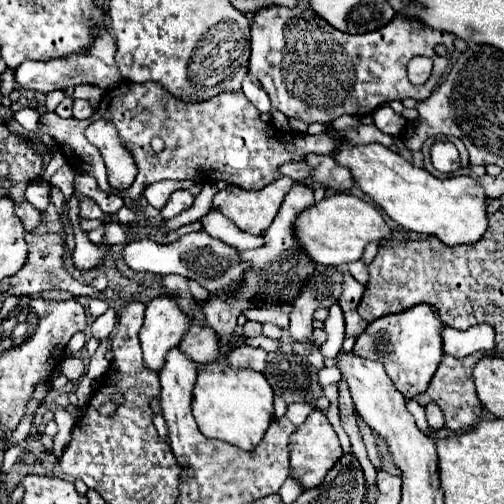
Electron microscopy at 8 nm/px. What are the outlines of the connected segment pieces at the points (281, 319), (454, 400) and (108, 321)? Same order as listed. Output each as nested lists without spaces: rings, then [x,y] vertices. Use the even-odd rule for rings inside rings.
[[[282,304],[271,308],[252,308],[243,312],[243,315],[252,321],[260,323],[271,322],[281,328],[288,328],[291,304]]]
[[[443,356],[429,388],[417,396],[417,402],[421,406],[427,406],[427,404],[437,404],[443,414],[445,414],[445,422],[447,422],[447,428],[459,432],[459,430],[467,430],[471,428],[479,414],[481,414],[481,402],[477,398],[477,392],[475,392],[475,386],[473,386],[473,368],[475,364],[481,360],[483,356],[467,356],[467,358],[451,358],[451,356]]]
[[[109,308],[105,314],[101,314],[101,316],[91,324],[91,332],[93,332],[93,336],[95,336],[97,340],[103,340],[103,338],[107,338],[107,336],[113,332],[115,324],[117,324],[117,312],[115,312],[113,308]]]

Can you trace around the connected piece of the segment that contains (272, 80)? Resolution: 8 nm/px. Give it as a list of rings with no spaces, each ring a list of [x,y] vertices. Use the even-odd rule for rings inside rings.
[[[267,6],[267,8],[253,12],[253,16],[251,16],[249,74],[265,88],[265,92],[271,98],[273,110],[279,110],[287,118],[297,118],[307,124],[311,124],[311,122],[331,124],[335,118],[339,118],[343,114],[365,116],[391,100],[403,100],[403,98],[413,98],[417,102],[425,100],[433,92],[435,84],[441,80],[441,76],[449,64],[449,54],[453,52],[453,40],[455,40],[453,34],[433,30],[427,24],[423,24],[421,20],[405,18],[401,14],[397,14],[381,30],[353,36],[353,34],[343,34],[343,32],[331,28],[331,24],[327,24],[311,8]],[[435,44],[445,44],[449,48],[449,54],[437,56],[433,50]],[[417,54],[429,56],[433,60],[431,78],[421,86],[411,84],[407,78],[407,62]]]

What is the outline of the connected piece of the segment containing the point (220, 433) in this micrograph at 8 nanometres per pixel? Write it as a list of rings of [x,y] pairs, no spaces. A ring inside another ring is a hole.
[[[225,356],[197,368],[191,410],[203,436],[253,450],[273,420],[273,390],[263,374],[251,368],[231,368]]]

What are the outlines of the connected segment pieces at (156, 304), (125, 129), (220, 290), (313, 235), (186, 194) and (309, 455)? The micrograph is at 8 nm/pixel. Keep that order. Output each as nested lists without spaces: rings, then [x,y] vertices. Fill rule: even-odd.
[[[169,296],[155,298],[147,304],[145,322],[139,330],[143,364],[147,370],[161,372],[167,352],[179,344],[189,324],[191,320],[177,308],[177,302]]]
[[[123,82],[113,90],[107,90],[99,102],[97,112],[89,118],[95,122],[105,118],[113,122],[119,130],[121,140],[131,150],[139,174],[127,192],[117,192],[123,198],[135,198],[143,194],[143,188],[157,182],[157,180],[197,180],[197,182],[211,182],[211,180],[227,180],[235,182],[245,190],[261,190],[267,184],[275,182],[283,174],[279,166],[283,162],[305,160],[307,154],[333,154],[343,142],[353,146],[359,144],[383,144],[393,148],[393,136],[379,132],[375,126],[351,126],[345,130],[331,128],[319,136],[305,134],[305,142],[285,142],[283,136],[275,126],[269,126],[261,120],[261,112],[245,98],[241,90],[237,92],[223,92],[207,102],[201,104],[187,104],[167,90],[163,90],[157,82]],[[159,136],[165,142],[165,148],[157,154],[151,148],[151,138]]]
[[[191,232],[181,236],[177,242],[165,246],[149,238],[139,238],[129,242],[121,252],[125,264],[135,272],[153,272],[153,274],[179,274],[199,282],[209,294],[233,294],[235,288],[243,282],[243,276],[251,270],[251,264],[239,260],[239,250],[207,236],[207,232]]]
[[[333,194],[323,198],[311,208],[305,208],[299,214],[299,220],[295,220],[295,238],[299,240],[299,246],[311,256],[311,260],[327,266],[341,266],[359,260],[369,242],[381,244],[389,234],[391,230],[379,210],[353,194]]]
[[[175,190],[169,198],[169,202],[165,204],[165,208],[161,208],[161,216],[163,220],[169,220],[169,218],[175,218],[179,212],[191,208],[193,204],[193,194],[189,190]]]
[[[313,410],[313,412],[309,414],[309,418],[291,434],[289,454],[291,454],[291,458],[289,458],[291,478],[293,478],[293,480],[299,480],[299,484],[301,484],[305,490],[311,490],[311,488],[323,484],[327,472],[341,460],[343,450],[341,450],[339,438],[337,438],[333,426],[329,424],[327,416],[325,416],[321,410]]]

